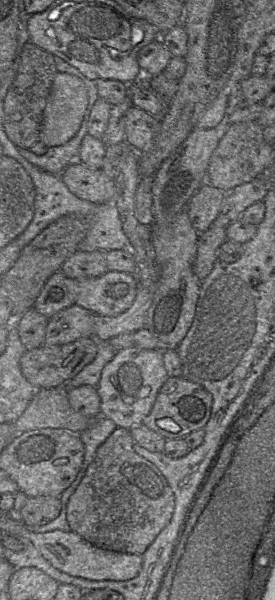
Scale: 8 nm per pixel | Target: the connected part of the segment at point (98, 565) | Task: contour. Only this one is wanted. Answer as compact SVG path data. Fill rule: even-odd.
M61 532L45 537L27 537L20 540L59 574L88 583L126 583L135 577L140 567L139 557L100 552L71 532Z

